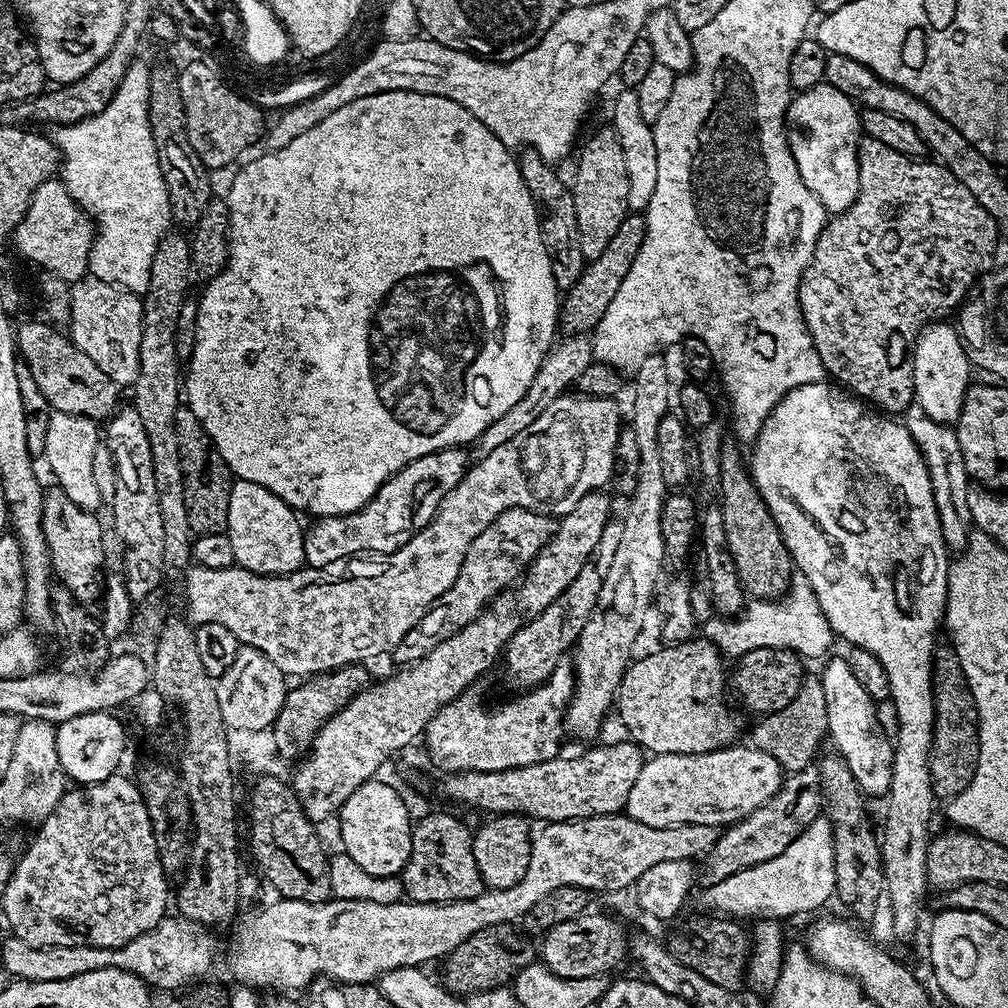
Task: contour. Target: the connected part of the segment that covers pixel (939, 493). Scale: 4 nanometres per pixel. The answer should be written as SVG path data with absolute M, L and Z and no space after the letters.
M919 406L909 407L902 423L912 435L916 449L920 451L920 457L928 467L928 477L932 483L932 493L940 515L940 529L944 535L945 545L952 550L953 548L967 549L970 544L968 528L970 529L972 524L972 515L968 509L970 477L964 468L962 450L958 446L955 431L949 425L934 422L934 418L927 416Z

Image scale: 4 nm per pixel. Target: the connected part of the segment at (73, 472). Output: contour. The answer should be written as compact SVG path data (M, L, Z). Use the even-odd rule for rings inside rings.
M53 411L48 417L46 446L43 459L48 460L48 468L56 475L55 483L77 506L89 510L99 509L102 501L98 485L94 483L94 450L102 443L102 432L97 421L86 416L71 416L69 413Z

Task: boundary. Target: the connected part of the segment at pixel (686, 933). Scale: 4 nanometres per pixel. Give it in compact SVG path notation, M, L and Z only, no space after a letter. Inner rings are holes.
M716 914L696 916L670 943L679 964L690 966L690 970L698 970L698 974L708 978L715 985L725 987L732 992L737 991L746 980L748 957L750 955L750 936L739 928L732 918L721 918Z

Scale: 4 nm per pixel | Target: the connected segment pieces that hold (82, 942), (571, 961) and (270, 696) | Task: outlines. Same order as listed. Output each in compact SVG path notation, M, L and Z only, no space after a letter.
M114 774L110 778L106 778L102 782L98 782L97 784L89 784L87 786L76 786L72 789L65 791L64 797L60 799L58 802L58 806L54 806L54 810L49 816L39 821L38 827L40 828L36 832L36 837L33 838L32 841L28 844L28 849L24 852L24 857L17 859L15 861L14 867L12 869L12 877L10 878L10 882L6 886L6 890L2 894L2 900L4 900L4 916L8 919L8 924L12 927L11 935L15 937L15 939L21 940L22 942L26 942L32 948L49 948L50 946L54 946L57 944L58 946L94 946L95 948L117 948L118 946L122 946L126 942L130 942L134 938L138 938L142 934L146 934L150 930L154 930L156 926L158 926L158 922L160 920L165 919L166 913L164 912L168 908L170 908L170 888L168 892L168 881L169 877L166 875L164 868L162 866L162 862L159 860L159 852L155 848L155 834L152 833L151 830L151 820L147 816L147 808L144 805L142 794L137 788L137 785L133 783L131 779L128 780L124 776L120 776L121 774Z
M595 910L570 922L562 922L543 933L542 962L562 978L590 978L611 973L611 968L630 952L630 936L612 916L599 916Z
M241 645L233 665L224 675L217 677L216 681L218 704L223 722L229 729L264 730L273 727L285 702L288 678L258 649Z

